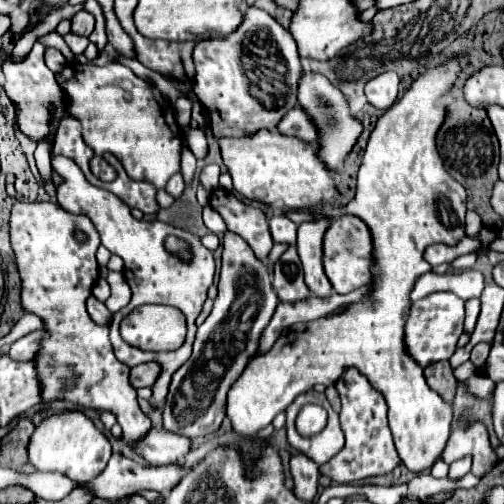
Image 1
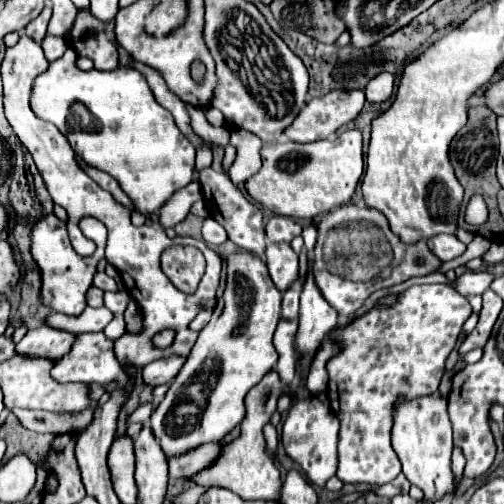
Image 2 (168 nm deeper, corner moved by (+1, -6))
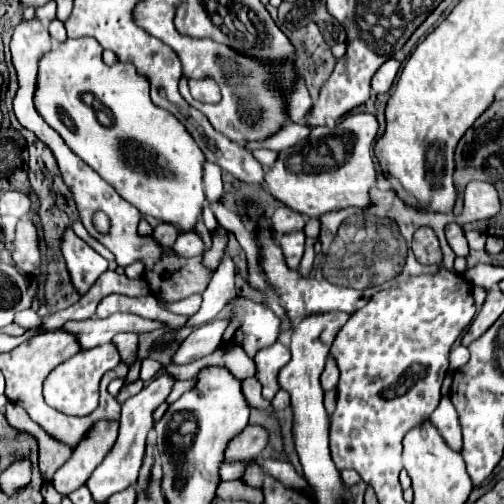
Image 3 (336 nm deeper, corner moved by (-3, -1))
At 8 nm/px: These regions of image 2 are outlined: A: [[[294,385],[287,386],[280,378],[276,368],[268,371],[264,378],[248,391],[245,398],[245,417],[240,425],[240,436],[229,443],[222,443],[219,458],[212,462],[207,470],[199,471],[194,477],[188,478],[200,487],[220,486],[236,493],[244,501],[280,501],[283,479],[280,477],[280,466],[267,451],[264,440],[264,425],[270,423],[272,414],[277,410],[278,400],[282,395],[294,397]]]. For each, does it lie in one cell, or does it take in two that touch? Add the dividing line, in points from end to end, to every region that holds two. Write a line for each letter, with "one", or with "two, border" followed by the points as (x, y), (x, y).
A: one

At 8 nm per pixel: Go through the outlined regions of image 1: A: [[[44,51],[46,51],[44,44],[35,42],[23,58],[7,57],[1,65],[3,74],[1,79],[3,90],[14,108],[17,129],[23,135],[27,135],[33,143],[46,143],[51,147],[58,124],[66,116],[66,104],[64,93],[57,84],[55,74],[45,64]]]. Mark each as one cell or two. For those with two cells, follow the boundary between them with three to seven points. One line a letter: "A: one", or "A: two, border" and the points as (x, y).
A: one

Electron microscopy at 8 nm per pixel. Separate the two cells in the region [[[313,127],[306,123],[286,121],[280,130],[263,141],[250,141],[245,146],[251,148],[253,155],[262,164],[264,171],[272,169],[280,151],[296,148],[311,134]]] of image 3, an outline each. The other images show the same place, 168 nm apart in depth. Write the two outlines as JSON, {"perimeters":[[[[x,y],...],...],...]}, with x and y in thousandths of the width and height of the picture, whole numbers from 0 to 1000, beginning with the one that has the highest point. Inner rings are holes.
{"perimeters":[[[[567,240],[567,244],[556,252],[556,258],[542,270],[532,272],[530,278],[496,280],[486,284],[486,290],[498,294],[500,300],[520,292],[554,304],[556,300],[573,300],[575,296],[587,294],[597,280],[605,280],[619,258],[621,252],[613,252],[607,244]]],[[[520,292],[504,296],[502,308],[520,325],[524,339],[540,335],[542,325],[552,315],[554,302],[534,298],[534,294]]]]}

